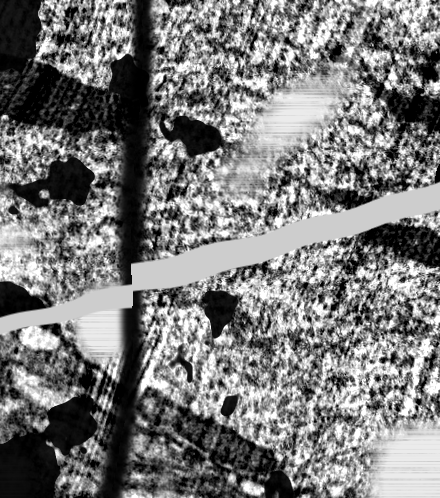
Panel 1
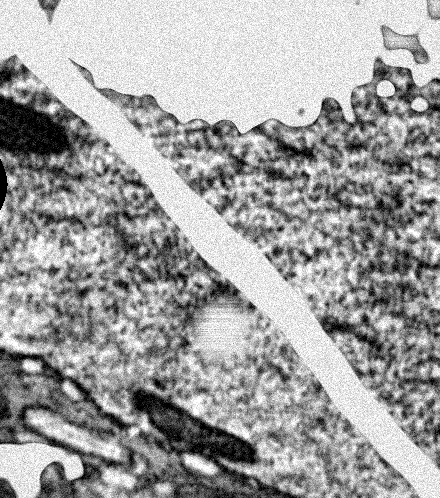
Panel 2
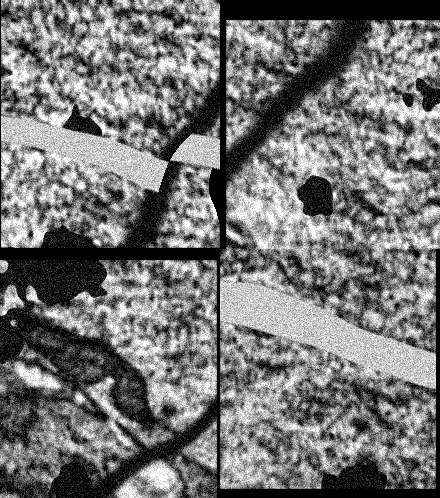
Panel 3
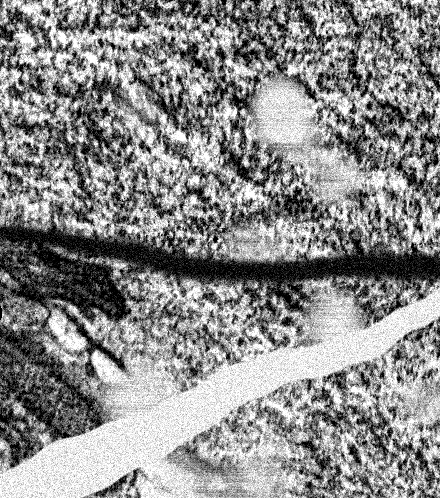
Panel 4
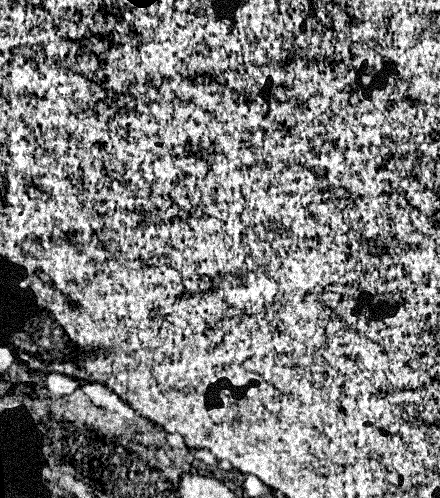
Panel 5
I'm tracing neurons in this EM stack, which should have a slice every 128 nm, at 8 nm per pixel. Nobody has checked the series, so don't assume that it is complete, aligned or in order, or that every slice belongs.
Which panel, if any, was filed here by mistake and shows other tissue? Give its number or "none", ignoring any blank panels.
none

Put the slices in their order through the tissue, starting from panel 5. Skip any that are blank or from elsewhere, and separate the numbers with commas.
5, 4, 3, 2, 1

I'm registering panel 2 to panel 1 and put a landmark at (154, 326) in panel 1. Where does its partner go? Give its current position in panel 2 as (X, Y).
(195, 355)

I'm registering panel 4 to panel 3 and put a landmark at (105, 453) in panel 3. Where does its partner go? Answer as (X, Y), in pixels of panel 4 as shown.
(81, 388)

